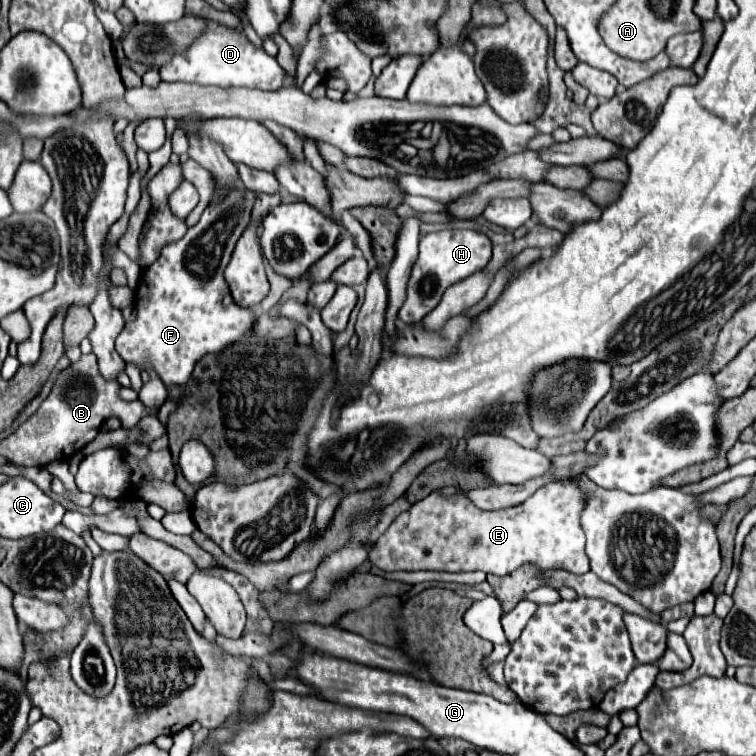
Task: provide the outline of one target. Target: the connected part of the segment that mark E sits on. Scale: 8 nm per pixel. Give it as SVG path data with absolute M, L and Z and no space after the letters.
M563 481L547 483L525 503L497 511L481 511L465 495L445 497L441 489L437 489L409 511L397 515L389 529L373 543L369 561L383 571L425 569L507 575L521 565L533 563L541 569L565 569L581 575L589 571L585 533L579 523L583 507L583 491Z

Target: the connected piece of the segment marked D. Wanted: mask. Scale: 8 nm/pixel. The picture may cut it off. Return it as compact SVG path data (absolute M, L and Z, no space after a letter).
M207 21L207 31L181 55L175 55L167 65L161 67L163 81L187 81L199 85L217 87L247 87L273 91L281 89L287 73L279 67L275 57L269 57L263 49L257 49L239 29L231 29L217 21Z

